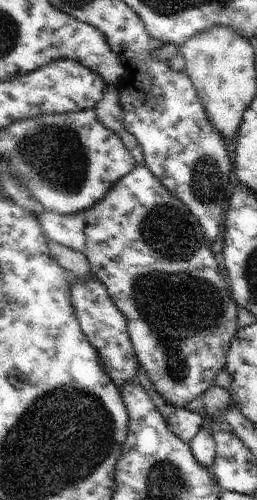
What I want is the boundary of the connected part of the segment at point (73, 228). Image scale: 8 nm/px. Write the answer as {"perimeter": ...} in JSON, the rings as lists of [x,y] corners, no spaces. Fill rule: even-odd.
{"perimeter":[[[140,164],[132,169],[122,180],[118,180],[108,192],[106,196],[94,204],[92,208],[84,210],[84,212],[76,212],[76,214],[58,214],[58,213],[44,213],[38,217],[40,226],[42,226],[45,234],[54,242],[58,242],[63,246],[72,248],[76,252],[82,252],[90,264],[91,272],[94,273],[97,280],[102,282],[108,288],[108,296],[110,300],[120,309],[124,315],[128,325],[128,334],[130,342],[134,347],[136,358],[138,358],[139,365],[150,378],[150,382],[154,384],[157,392],[176,410],[182,407],[187,407],[190,402],[196,400],[198,396],[203,396],[204,392],[214,384],[216,374],[226,367],[226,352],[230,348],[230,343],[234,340],[236,332],[239,331],[239,324],[237,320],[238,306],[232,298],[231,290],[224,281],[220,273],[220,265],[214,258],[212,253],[212,244],[206,240],[204,230],[200,226],[200,222],[196,220],[196,216],[186,208],[186,204],[172,196],[167,188],[152,174],[152,171]]]}

